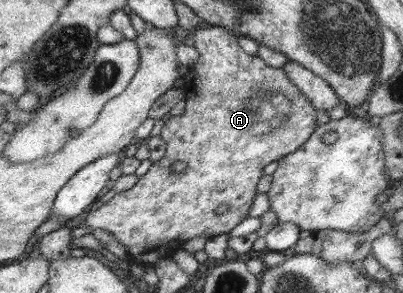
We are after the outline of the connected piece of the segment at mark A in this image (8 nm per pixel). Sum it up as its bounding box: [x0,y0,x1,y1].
[84,26,317,268]

